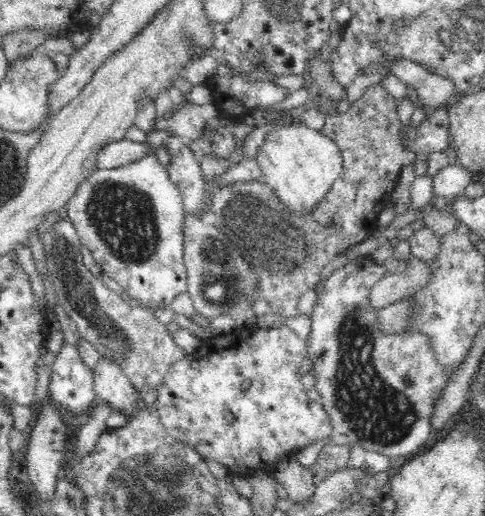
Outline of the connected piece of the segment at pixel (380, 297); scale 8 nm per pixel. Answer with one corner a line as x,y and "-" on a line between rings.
414,258
403,271
382,275
368,294
368,305
378,310
399,300
409,299
414,292
424,288
428,280
432,280
432,267

